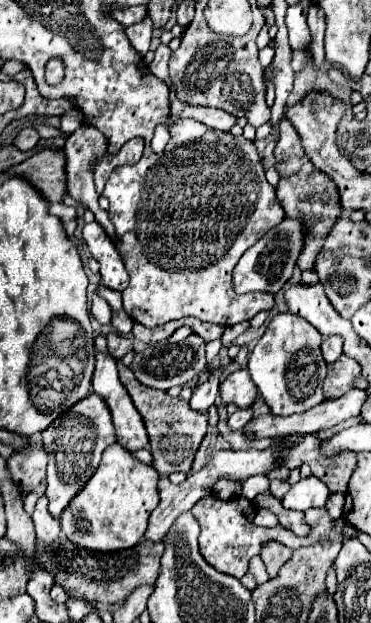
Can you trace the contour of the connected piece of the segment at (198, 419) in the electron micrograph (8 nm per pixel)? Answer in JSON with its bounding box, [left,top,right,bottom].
[118,360,208,476]

